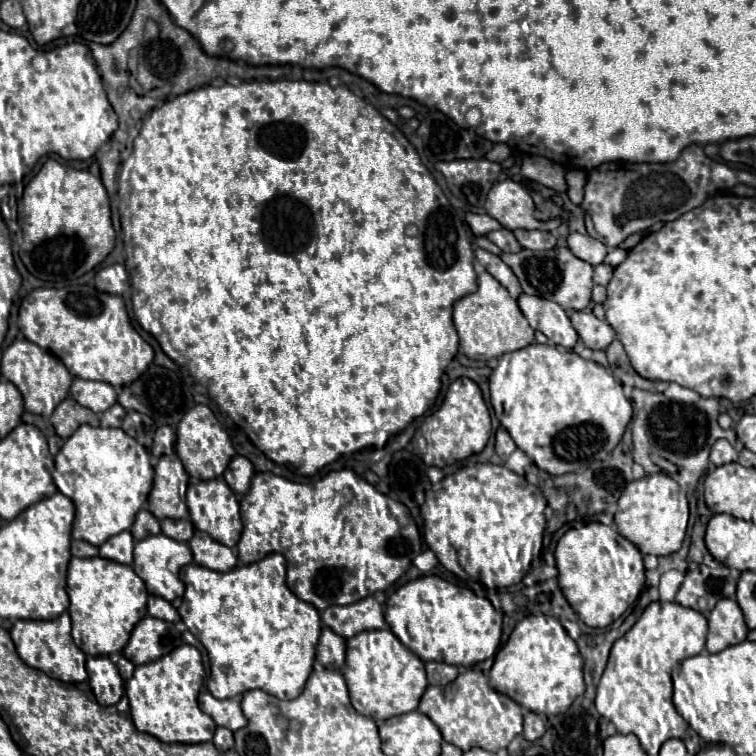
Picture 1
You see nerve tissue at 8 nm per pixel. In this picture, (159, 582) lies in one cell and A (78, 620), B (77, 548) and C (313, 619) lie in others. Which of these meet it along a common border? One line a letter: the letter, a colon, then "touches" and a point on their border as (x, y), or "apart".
A: touches (140, 579)
B: apart
C: touches (182, 580)

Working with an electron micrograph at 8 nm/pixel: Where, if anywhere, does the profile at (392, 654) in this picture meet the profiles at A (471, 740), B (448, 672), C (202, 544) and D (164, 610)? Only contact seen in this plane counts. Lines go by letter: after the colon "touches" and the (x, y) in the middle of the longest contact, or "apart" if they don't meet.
A: touches (420, 696)
B: touches (425, 674)
C: apart
D: apart

